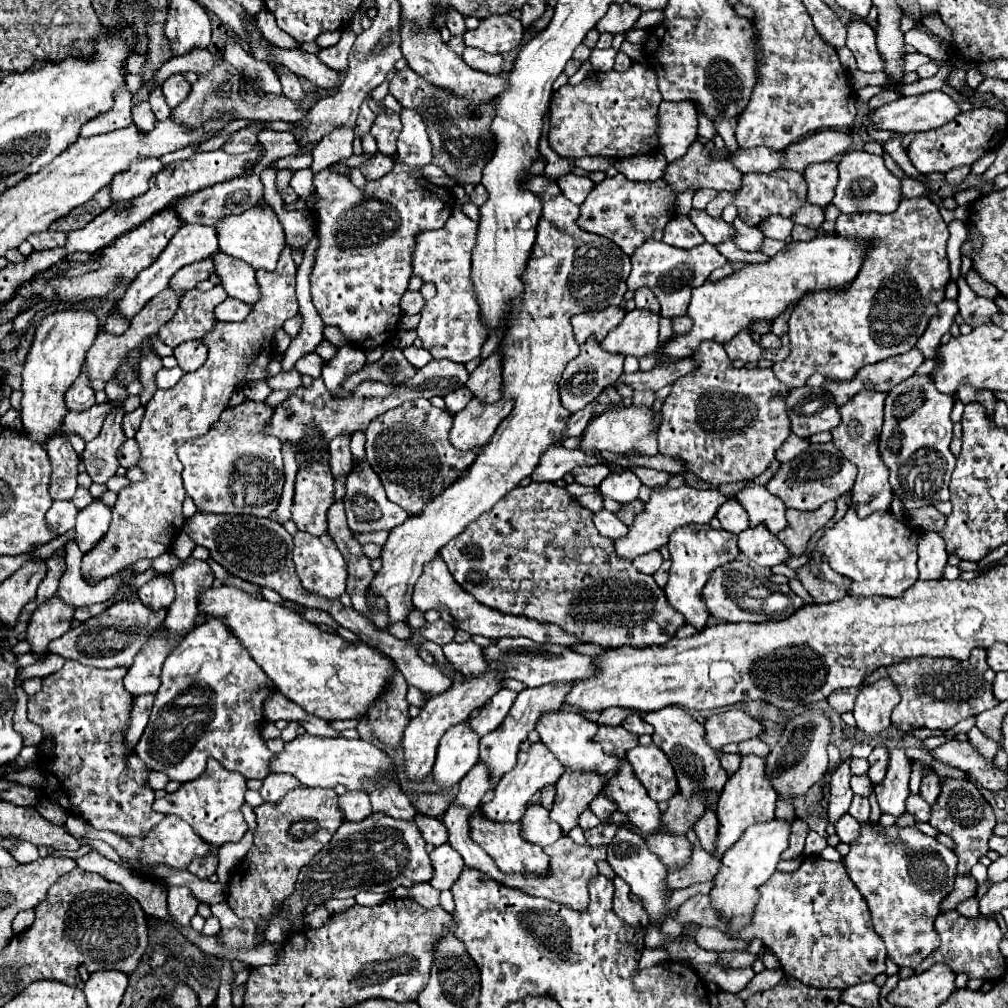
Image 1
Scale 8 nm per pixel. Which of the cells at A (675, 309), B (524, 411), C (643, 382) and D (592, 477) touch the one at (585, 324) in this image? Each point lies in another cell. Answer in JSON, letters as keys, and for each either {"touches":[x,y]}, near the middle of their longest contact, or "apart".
{"A":"apart","B":{"touches":[585,312]},"C":"apart","D":"apart"}

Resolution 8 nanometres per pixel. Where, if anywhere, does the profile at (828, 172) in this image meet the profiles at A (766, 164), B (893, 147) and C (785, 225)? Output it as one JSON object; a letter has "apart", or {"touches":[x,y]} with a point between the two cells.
{"A":"apart","B":"apart","C":"apart"}

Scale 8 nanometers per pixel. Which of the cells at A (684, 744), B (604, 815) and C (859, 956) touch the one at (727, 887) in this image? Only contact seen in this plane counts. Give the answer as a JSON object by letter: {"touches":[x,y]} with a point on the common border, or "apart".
{"A":"apart","B":"apart","C":{"touches":[752,909]}}

